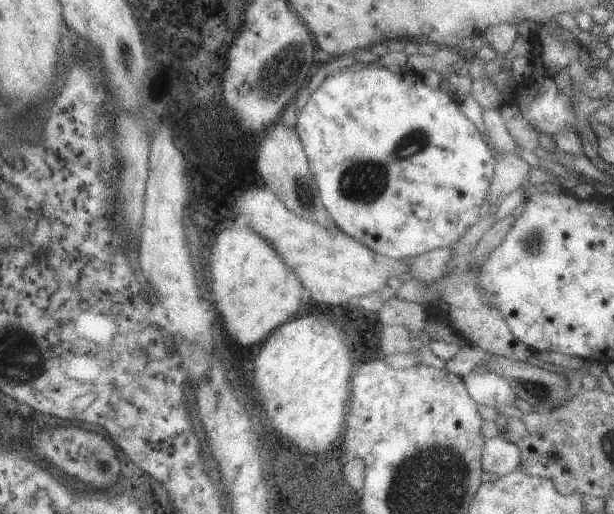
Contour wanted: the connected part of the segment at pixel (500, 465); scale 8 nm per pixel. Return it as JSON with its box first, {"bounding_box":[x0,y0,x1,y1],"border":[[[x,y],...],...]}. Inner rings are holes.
{"bounding_box":[481,437,519,477],"border":[[[503,437],[486,440],[481,462],[482,471],[490,472],[493,477],[509,474],[519,466],[519,447],[515,442]]]}

